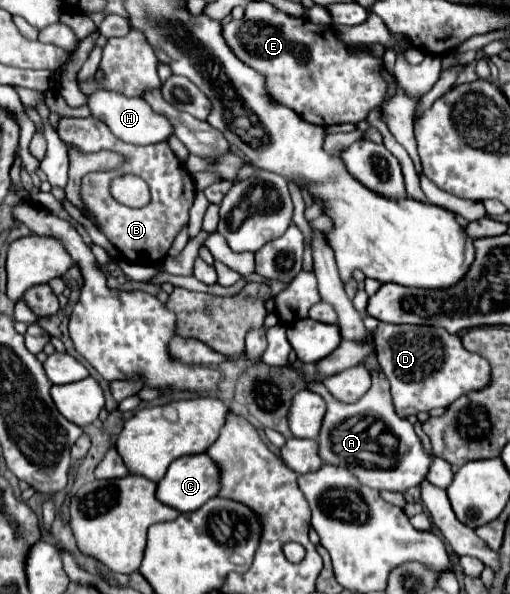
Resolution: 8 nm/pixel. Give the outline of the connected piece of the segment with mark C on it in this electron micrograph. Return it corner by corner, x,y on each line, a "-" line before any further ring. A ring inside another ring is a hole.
197,454
197,456
183,456
169,466
165,478
157,484
157,498
179,512
191,512
201,508
209,498
213,498
217,490
219,490
217,466
211,462
207,454

